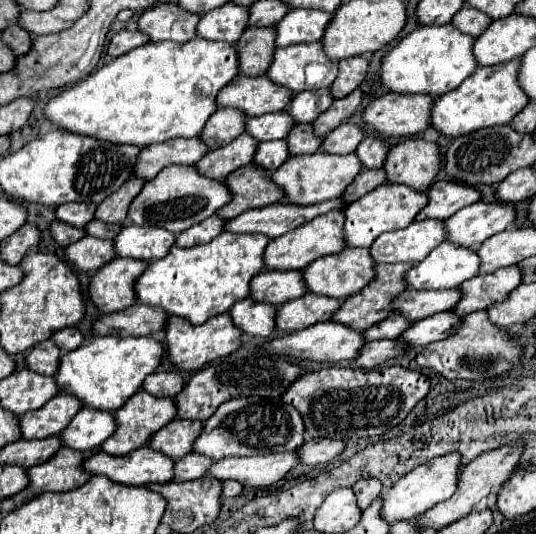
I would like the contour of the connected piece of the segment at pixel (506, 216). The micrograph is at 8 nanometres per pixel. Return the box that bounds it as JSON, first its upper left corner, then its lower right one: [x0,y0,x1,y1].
[447,201,517,249]

